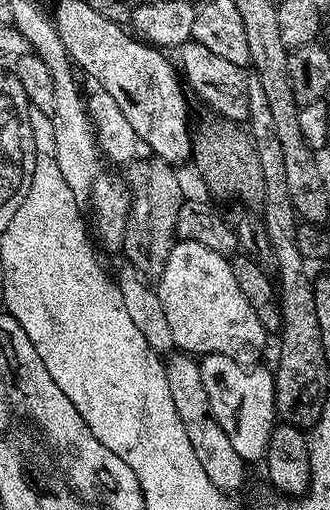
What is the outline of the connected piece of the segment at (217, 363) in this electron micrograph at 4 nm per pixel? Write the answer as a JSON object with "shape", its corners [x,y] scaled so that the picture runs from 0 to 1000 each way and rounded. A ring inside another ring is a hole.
{"shape":[[[630,694],[603,710],[609,745],[621,753],[621,769],[633,769],[633,784],[645,800],[645,816],[670,839],[682,839],[682,855],[694,855],[694,871],[730,894],[736,904],[770,910],[794,900],[809,886],[815,855],[839,833],[833,810],[833,735],[818,724],[785,725],[788,722],[752,722],[721,714],[694,716],[694,706],[676,694]]]}

